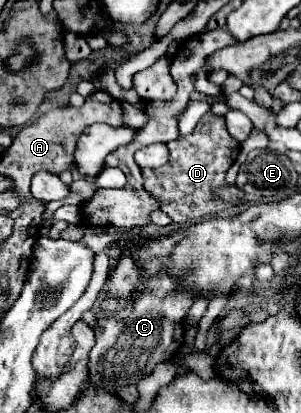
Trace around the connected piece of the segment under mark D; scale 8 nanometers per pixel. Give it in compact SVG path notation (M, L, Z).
M206 113L192 135L174 139L168 143L170 161L160 169L144 171L144 189L160 201L160 209L174 221L174 223L198 223L204 217L216 215L220 211L234 211L242 205L250 205L244 191L236 185L226 183L226 171L236 161L240 153L240 143L232 139L226 131L224 117L216 117Z

